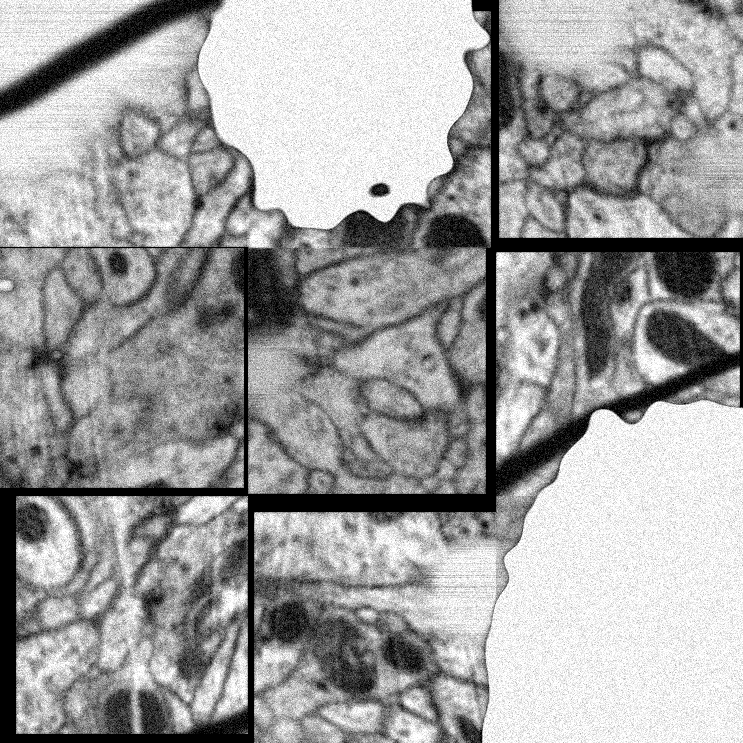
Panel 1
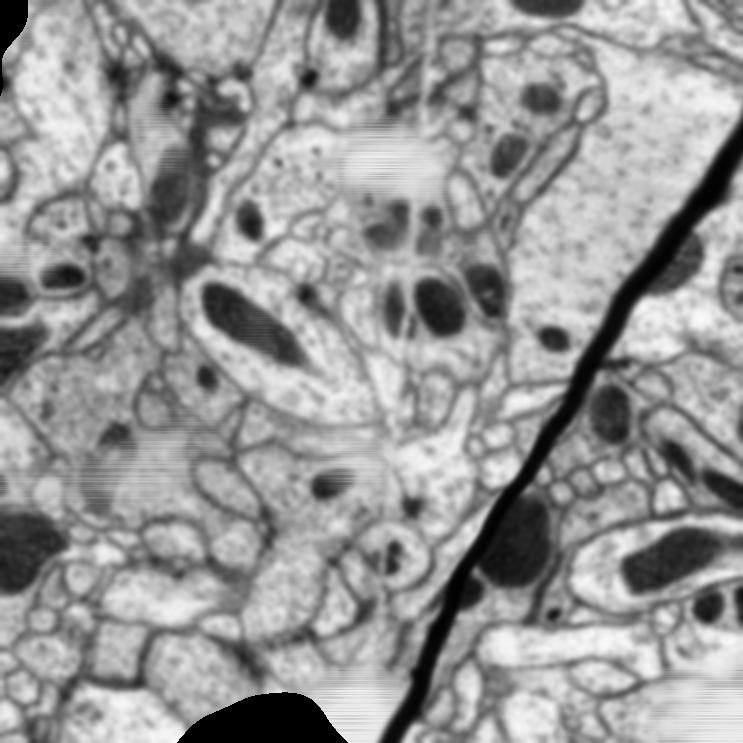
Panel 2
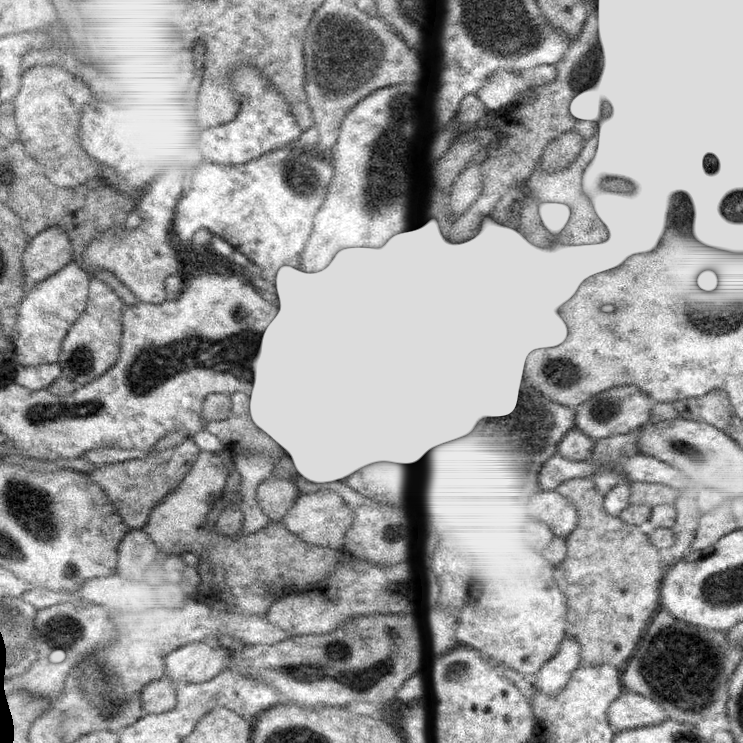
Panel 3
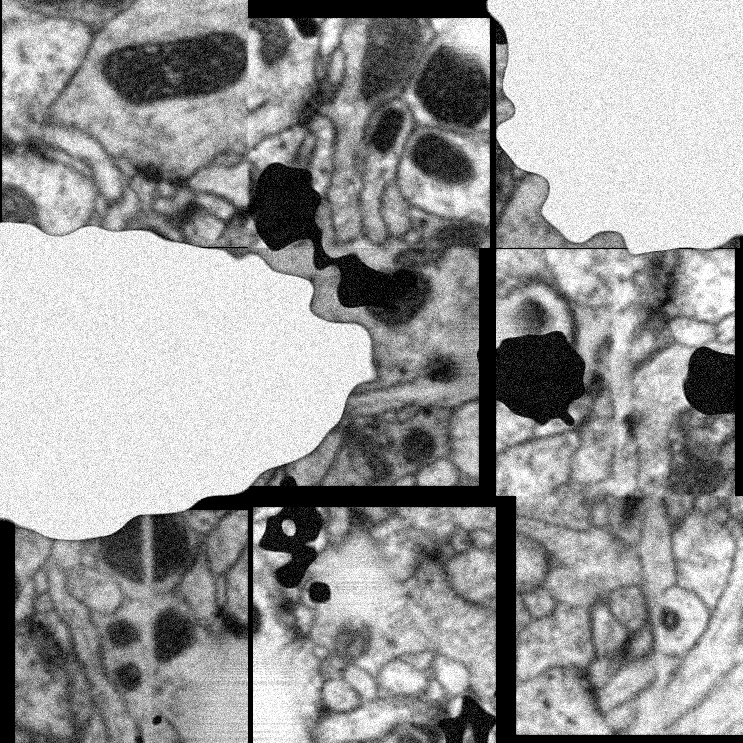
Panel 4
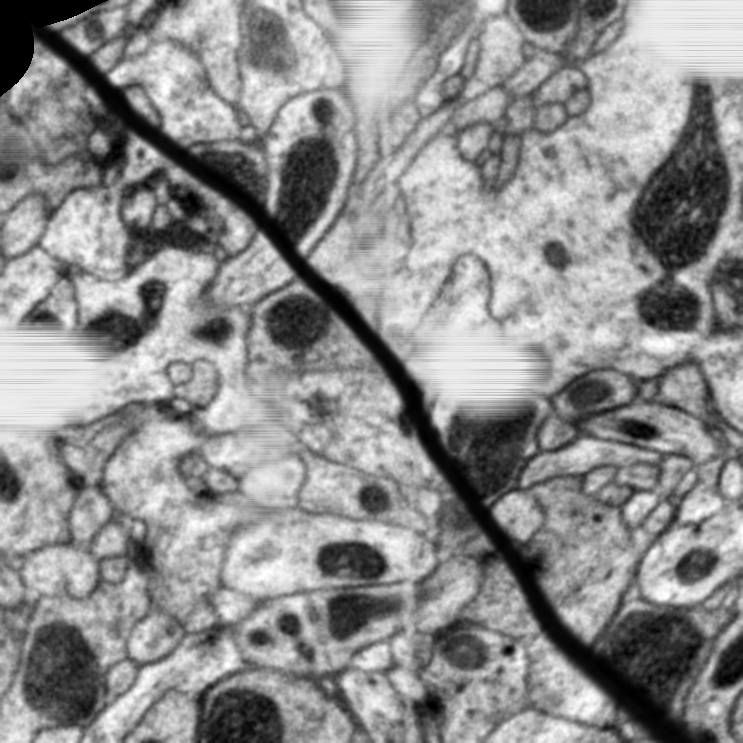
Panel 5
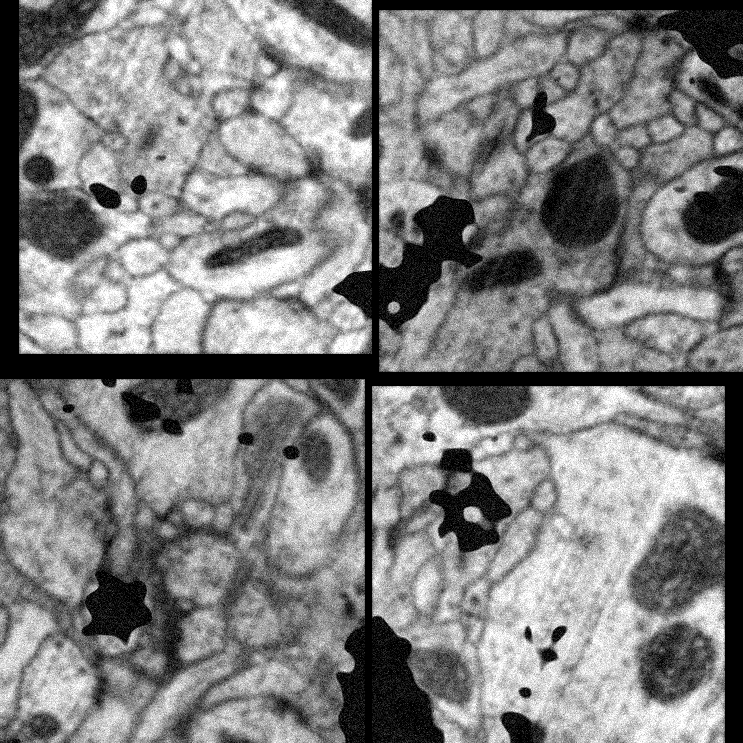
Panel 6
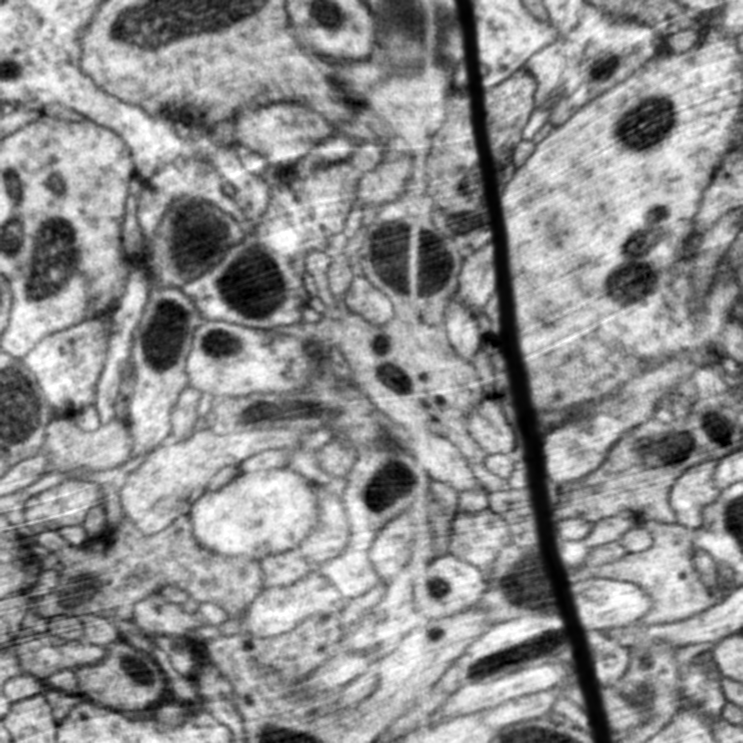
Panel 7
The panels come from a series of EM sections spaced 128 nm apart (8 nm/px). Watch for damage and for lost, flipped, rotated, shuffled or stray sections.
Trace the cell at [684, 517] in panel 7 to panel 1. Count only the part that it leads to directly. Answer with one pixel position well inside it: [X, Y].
[365, 718]

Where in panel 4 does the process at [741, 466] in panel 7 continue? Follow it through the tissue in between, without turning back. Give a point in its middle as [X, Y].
[442, 480]

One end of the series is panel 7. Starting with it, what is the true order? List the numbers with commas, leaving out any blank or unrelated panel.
7, 4, 1, 2, 6, 3, 5

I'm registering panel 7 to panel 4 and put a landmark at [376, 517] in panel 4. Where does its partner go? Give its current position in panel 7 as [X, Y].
[142, 471]

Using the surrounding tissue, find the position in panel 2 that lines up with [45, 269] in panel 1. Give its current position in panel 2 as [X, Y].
[322, 556]

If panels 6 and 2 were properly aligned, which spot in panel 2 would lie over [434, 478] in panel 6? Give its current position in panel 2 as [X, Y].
[480, 67]

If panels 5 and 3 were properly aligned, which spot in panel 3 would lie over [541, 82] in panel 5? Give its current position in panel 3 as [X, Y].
[561, 100]

